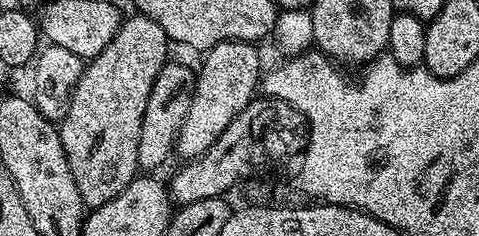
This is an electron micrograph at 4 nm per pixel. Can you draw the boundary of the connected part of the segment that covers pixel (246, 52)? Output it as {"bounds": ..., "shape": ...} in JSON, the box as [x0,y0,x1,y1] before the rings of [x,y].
{"bounds":[173,42,261,159],"shape":[[[218,42],[212,50],[202,55],[203,67],[198,67],[195,75],[193,100],[189,104],[189,112],[185,112],[185,120],[181,124],[179,134],[175,137],[173,150],[176,155],[180,154],[180,159],[201,156],[201,152],[209,149],[217,140],[217,136],[221,136],[221,132],[225,132],[225,128],[229,128],[231,121],[256,97],[261,86],[259,49],[260,47],[253,42]]]}

